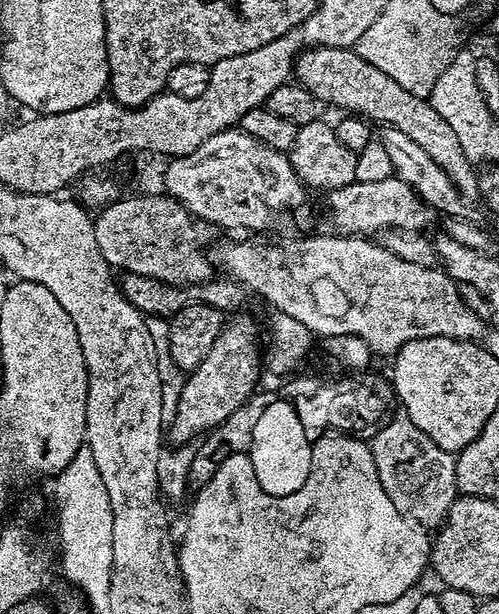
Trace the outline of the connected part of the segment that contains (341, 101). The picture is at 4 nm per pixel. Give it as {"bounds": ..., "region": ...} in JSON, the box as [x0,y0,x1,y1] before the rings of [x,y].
{"bounds":[292,47,479,198],"region":[[[353,47],[307,48],[294,61],[292,76],[323,105],[335,104],[343,108],[343,113],[357,114],[375,125],[389,126],[408,134],[412,142],[417,142],[427,154],[432,154],[436,166],[440,166],[444,174],[452,178],[462,196],[473,198],[479,195],[479,173],[470,165],[471,157],[460,144],[456,131],[432,108],[429,99],[408,94],[408,90],[404,90],[400,82],[392,82],[384,70],[376,70],[376,66],[364,62]]]}

